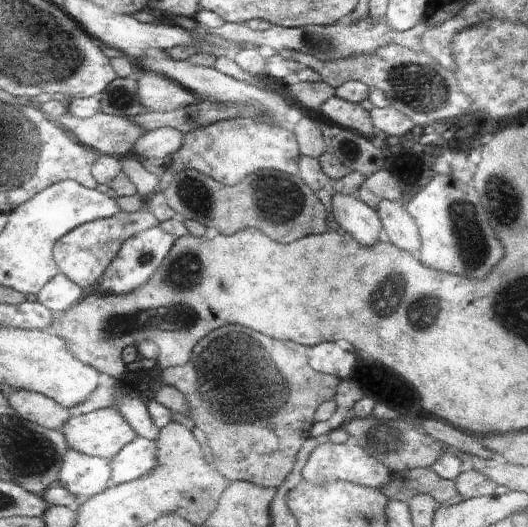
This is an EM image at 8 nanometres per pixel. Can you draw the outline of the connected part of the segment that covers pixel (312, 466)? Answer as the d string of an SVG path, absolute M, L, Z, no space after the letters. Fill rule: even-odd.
M330 441L317 446L317 451L309 457L307 465L303 467L303 477L315 485L323 485L325 479L339 479L339 481L349 481L349 483L369 486L383 491L386 484L390 482L392 473L385 464L378 460L375 454L369 453L367 449L358 445L332 444Z

